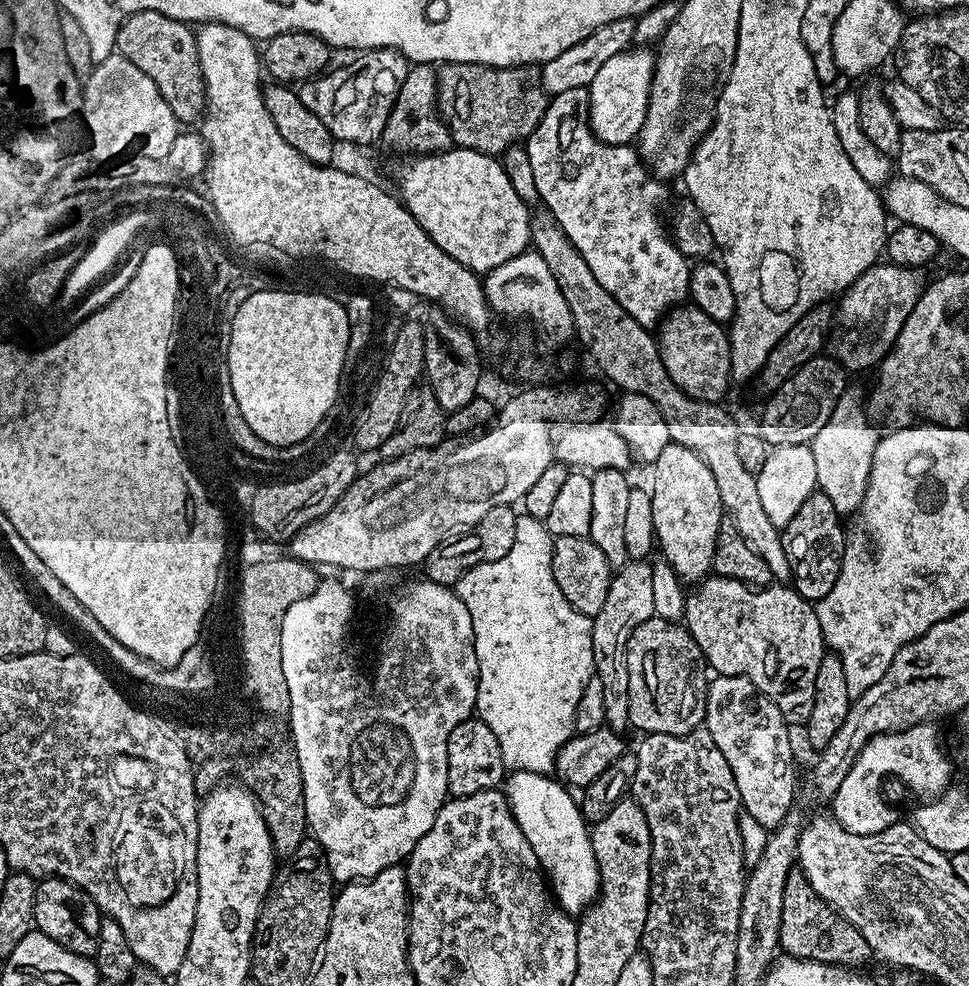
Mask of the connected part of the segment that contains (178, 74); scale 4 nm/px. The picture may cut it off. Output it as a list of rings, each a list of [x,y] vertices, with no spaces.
[[[139,12],[127,17],[118,30],[116,52],[134,62],[134,66],[138,66],[152,79],[162,98],[166,98],[166,106],[174,110],[181,125],[195,125],[203,117],[206,111],[204,75],[196,45],[196,33],[185,21],[166,18],[166,14],[157,12]]]

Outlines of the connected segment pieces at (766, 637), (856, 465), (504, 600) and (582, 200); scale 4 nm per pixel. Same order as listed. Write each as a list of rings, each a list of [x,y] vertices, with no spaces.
[[[715,574],[699,581],[696,588],[687,593],[682,623],[698,642],[698,650],[704,656],[707,667],[722,676],[745,676],[782,714],[789,726],[807,725],[810,710],[814,710],[814,678],[818,678],[818,666],[826,654],[822,626],[818,626],[818,614],[813,601],[799,596],[795,588],[784,582],[773,582],[766,588],[749,588],[748,585]]]
[[[844,391],[834,414],[830,414],[826,426],[814,434],[810,445],[814,454],[817,489],[824,492],[830,502],[834,502],[841,514],[855,513],[864,501],[878,439],[878,432],[872,429],[873,421],[866,411],[865,401],[862,396],[860,400],[859,394],[852,391]]]
[[[520,514],[516,518],[516,529],[514,530],[514,546],[510,546],[510,554],[506,558],[498,558],[494,562],[482,562],[474,566],[459,582],[454,586],[454,591],[462,598],[466,610],[470,610],[470,622],[474,626],[474,650],[478,658],[478,694],[476,695],[475,715],[490,730],[494,730],[494,738],[498,738],[498,746],[502,746],[502,762],[505,769],[522,771],[532,771],[541,773],[551,773],[553,771],[556,756],[562,750],[562,746],[576,732],[574,714],[578,710],[578,698],[582,698],[582,690],[590,682],[596,670],[594,662],[594,650],[592,649],[592,617],[574,610],[570,602],[558,590],[558,582],[554,582],[552,573],[552,542],[553,535],[548,531],[545,521],[535,520],[529,516]]]
[[[587,88],[566,90],[562,94],[551,97],[548,101],[546,114],[542,116],[542,122],[538,122],[534,134],[530,134],[527,138],[526,149],[529,154],[531,169],[534,172],[534,183],[537,187],[539,203],[556,219],[558,226],[566,234],[566,238],[570,238],[570,242],[574,242],[578,254],[582,254],[582,258],[586,258],[586,266],[590,266],[590,271],[594,273],[594,278],[598,278],[602,290],[609,292],[620,303],[622,310],[626,310],[626,314],[630,314],[630,318],[634,318],[634,322],[638,322],[643,328],[655,329],[664,317],[683,301],[680,299],[685,299],[688,296],[690,261],[688,257],[680,253],[678,246],[666,231],[665,225],[664,228],[660,225],[660,207],[664,203],[666,203],[665,205],[669,203],[668,188],[664,185],[667,183],[663,179],[650,174],[648,165],[641,160],[639,151],[632,144],[607,144],[593,134],[592,127],[588,125]]]

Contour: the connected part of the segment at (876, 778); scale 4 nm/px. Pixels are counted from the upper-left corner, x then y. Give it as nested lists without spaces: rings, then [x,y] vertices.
[[[925,722],[900,732],[887,732],[876,736],[858,754],[850,774],[846,774],[844,784],[838,786],[830,801],[831,815],[848,832],[859,836],[873,836],[897,823],[896,812],[880,797],[880,783],[884,776],[897,776],[910,791],[920,798],[932,798],[948,784],[952,776],[952,764],[944,757],[940,744],[936,741],[935,723]]]

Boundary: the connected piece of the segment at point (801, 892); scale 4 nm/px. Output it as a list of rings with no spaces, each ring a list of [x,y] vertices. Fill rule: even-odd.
[[[798,866],[790,870],[786,890],[782,890],[780,947],[787,955],[798,959],[817,960],[818,963],[840,965],[851,970],[863,969],[863,964],[873,959],[870,942],[866,942],[866,938],[862,938],[862,934],[845,916],[819,896]]]

